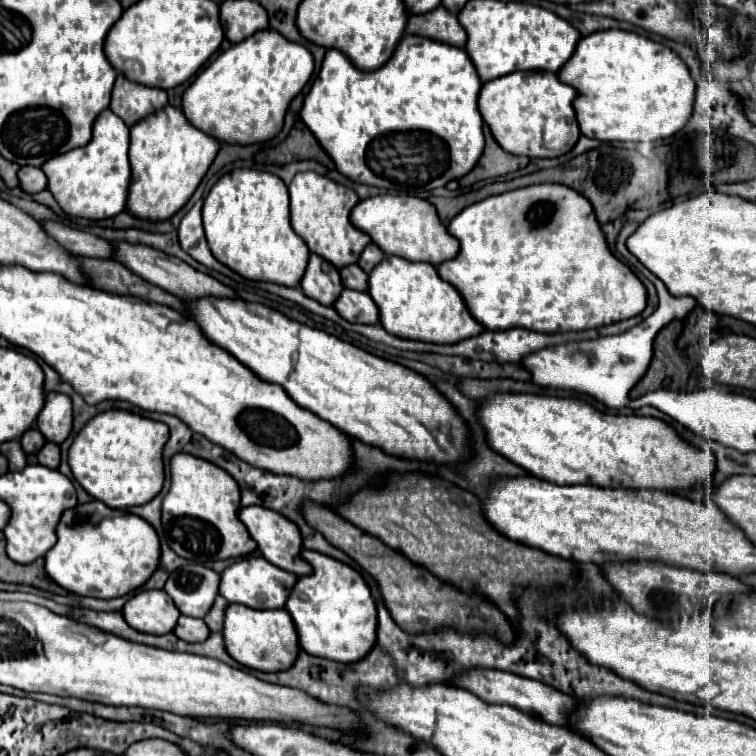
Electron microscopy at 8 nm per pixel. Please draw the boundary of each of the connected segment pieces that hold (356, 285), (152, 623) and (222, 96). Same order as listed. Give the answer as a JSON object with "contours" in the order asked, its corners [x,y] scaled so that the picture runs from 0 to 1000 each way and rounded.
{"contours":[[[[456,352],[456,357],[448,357],[451,360],[451,370],[456,376],[456,381],[464,381],[464,384],[472,384],[472,386],[485,386],[488,381],[488,365],[472,352]]],[[[192,780],[165,799],[163,815],[171,828],[192,839],[224,839],[234,828],[239,810],[216,780]]],[[[345,40],[276,82],[242,122],[239,146],[253,167],[287,188],[316,193],[353,188],[372,175],[385,132],[411,98],[414,74],[403,61],[372,50],[364,40]]]]}

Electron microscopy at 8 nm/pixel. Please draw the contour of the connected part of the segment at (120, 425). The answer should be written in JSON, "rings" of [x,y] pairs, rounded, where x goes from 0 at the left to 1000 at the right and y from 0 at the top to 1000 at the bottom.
{"rings":[[[142,542],[118,556],[91,593],[91,616],[99,635],[144,672],[173,672],[200,664],[216,646],[216,590],[224,582],[224,563],[200,553]]]}

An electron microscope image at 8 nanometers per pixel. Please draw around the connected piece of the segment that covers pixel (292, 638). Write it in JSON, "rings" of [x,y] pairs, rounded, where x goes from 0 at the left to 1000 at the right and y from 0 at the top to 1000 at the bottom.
{"rings":[[[303,799],[298,807],[298,854],[308,873],[345,889],[374,889],[388,881],[396,865],[393,831],[388,828],[377,804],[369,807],[335,807],[321,799]]]}

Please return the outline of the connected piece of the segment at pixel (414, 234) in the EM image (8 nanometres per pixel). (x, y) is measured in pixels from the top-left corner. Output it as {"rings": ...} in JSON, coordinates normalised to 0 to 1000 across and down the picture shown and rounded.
{"rings":[[[493,259],[478,265],[472,275],[467,275],[464,294],[472,304],[480,304],[491,312],[491,317],[509,331],[509,336],[530,339],[536,344],[567,347],[581,352],[583,347],[599,344],[607,333],[607,320],[591,310],[591,302],[583,296],[578,278],[565,265],[549,259]]]}

